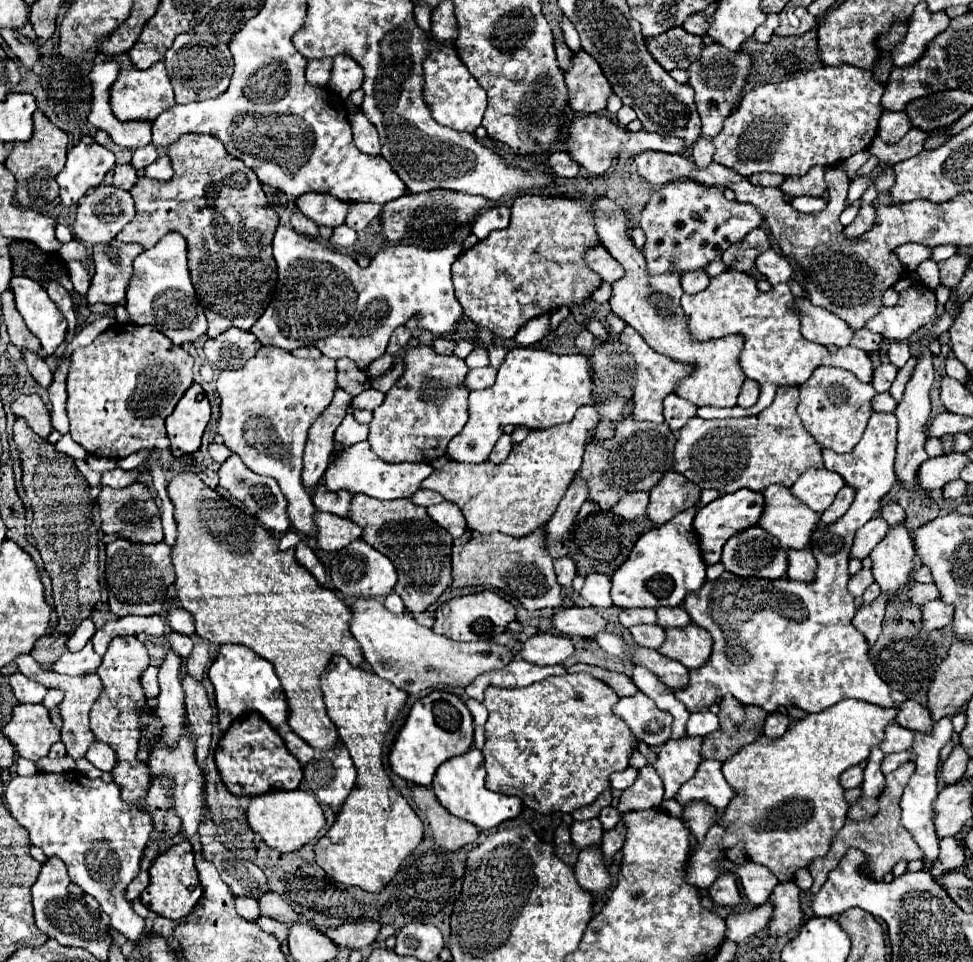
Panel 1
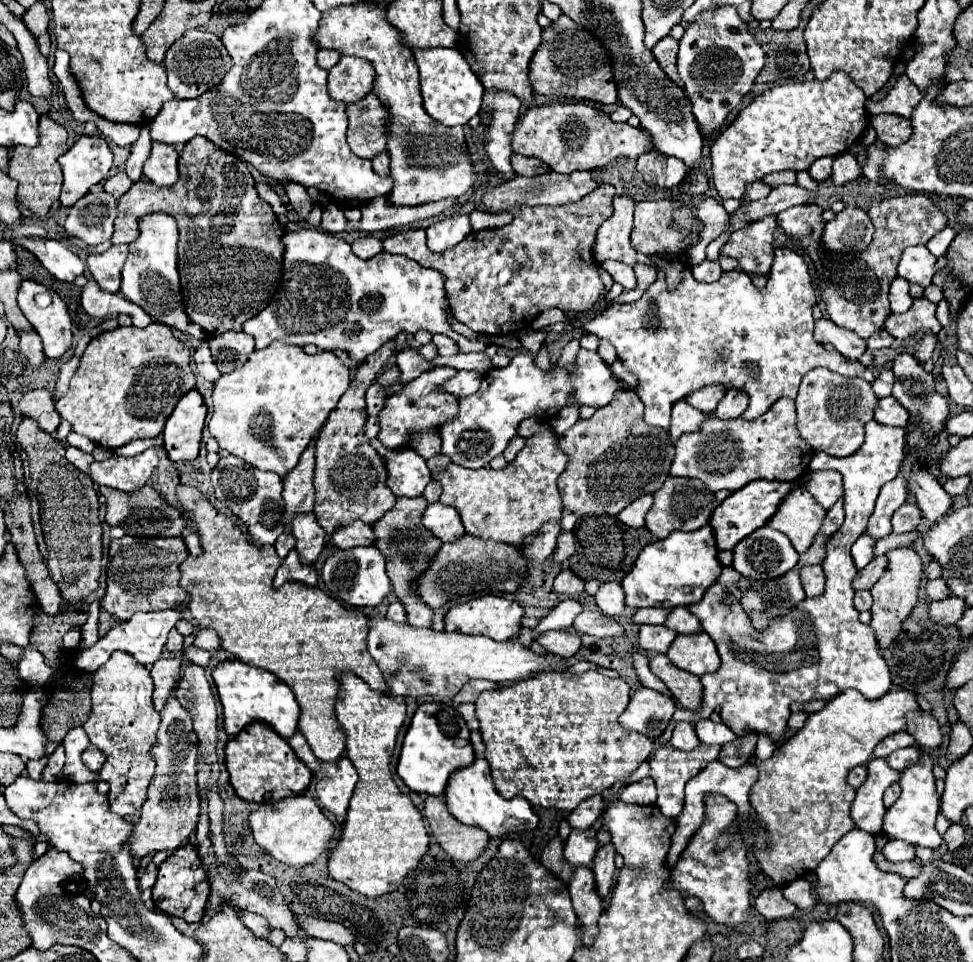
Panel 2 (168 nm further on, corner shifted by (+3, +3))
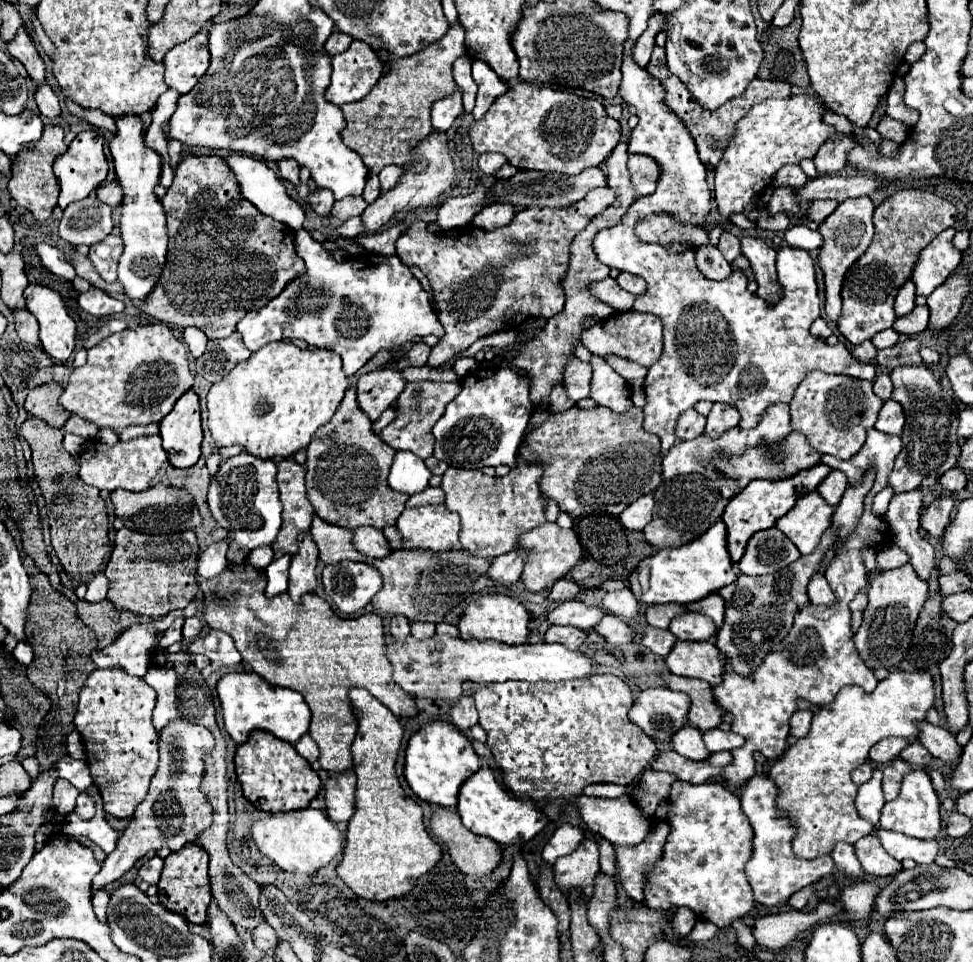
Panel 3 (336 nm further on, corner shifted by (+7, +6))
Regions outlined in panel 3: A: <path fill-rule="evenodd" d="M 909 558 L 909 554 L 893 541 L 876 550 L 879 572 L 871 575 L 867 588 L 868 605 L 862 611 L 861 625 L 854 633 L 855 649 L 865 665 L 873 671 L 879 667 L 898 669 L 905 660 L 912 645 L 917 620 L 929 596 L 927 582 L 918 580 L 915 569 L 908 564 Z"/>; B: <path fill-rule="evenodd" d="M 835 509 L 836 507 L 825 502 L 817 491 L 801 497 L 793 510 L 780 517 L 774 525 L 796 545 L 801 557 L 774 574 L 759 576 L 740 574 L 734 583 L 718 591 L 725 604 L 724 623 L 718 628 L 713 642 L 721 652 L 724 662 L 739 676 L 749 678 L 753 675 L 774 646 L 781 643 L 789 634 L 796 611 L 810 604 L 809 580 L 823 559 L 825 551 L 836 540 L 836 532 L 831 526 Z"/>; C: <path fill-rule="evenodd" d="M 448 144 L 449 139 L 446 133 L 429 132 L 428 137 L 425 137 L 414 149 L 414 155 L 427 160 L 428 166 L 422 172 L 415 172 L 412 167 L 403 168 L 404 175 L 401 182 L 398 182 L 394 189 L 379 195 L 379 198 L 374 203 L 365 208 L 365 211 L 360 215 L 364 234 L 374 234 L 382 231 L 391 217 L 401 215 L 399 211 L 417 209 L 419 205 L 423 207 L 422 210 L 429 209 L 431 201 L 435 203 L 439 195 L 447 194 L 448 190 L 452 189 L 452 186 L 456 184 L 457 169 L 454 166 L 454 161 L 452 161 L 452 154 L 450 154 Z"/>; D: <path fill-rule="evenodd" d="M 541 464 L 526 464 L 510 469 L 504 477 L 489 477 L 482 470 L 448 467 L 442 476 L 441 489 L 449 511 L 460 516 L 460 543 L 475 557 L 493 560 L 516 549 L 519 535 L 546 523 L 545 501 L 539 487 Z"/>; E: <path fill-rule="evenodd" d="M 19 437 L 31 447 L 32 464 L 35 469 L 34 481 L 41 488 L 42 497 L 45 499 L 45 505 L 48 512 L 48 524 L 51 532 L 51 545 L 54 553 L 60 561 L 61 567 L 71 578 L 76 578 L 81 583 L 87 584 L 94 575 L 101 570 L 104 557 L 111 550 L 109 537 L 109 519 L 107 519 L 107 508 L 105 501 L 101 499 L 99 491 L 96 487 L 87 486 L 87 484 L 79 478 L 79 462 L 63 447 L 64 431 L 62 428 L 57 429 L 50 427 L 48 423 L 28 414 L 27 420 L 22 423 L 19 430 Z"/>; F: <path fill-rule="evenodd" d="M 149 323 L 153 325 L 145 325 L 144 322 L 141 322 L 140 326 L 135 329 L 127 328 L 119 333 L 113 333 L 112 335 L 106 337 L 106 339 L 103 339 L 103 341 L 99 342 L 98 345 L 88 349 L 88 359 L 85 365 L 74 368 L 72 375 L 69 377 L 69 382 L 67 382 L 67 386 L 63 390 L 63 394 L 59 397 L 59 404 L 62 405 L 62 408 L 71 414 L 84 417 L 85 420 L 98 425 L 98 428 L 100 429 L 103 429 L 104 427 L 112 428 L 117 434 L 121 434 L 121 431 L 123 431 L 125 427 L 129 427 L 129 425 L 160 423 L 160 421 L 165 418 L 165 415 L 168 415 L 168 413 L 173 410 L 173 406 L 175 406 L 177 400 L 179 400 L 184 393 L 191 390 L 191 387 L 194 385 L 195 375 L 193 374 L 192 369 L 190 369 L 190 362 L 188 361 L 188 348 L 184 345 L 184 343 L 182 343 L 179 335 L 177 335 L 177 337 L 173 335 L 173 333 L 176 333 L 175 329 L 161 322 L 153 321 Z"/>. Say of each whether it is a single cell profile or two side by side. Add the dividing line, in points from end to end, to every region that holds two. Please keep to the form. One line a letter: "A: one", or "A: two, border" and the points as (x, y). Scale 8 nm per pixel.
A: two, border (907, 564), (893, 568), (879, 571)
B: two, border (830, 525), (822, 533), (816, 547), (808, 554), (801, 555)
C: one
D: one
E: one
F: one

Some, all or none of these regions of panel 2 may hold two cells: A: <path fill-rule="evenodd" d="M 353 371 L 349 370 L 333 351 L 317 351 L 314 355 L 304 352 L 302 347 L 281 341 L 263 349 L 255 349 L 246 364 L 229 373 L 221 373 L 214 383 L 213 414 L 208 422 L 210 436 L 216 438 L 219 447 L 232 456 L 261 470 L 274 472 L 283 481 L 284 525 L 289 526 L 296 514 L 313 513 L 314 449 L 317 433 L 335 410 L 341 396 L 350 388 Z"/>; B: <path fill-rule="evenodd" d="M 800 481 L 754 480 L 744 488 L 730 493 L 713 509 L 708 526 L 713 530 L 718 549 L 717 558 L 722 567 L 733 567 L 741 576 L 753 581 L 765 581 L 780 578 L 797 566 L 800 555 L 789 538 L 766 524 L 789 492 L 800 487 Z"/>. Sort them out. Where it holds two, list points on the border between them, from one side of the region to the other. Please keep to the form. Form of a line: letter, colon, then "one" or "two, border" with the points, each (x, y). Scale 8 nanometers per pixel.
A: two, border (315, 437), (300, 454), (297, 463), (284, 476), (284, 479)
B: two, border (765, 526), (757, 527), (732, 549), (732, 566)

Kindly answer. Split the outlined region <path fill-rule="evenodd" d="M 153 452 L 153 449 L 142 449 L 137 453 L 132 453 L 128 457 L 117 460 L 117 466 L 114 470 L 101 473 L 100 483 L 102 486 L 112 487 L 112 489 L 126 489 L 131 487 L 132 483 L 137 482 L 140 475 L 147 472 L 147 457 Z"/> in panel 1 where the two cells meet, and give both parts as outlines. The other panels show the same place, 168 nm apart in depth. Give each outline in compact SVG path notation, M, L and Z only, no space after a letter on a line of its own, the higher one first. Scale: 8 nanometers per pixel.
M142 449L141 451L137 451L137 453L128 455L128 457L118 459L117 466L125 470L136 469L139 465L145 464L147 457L149 457L152 452L153 449Z
M147 464L139 465L136 469L125 470L116 466L114 470L101 473L100 483L102 486L112 487L112 489L126 489L132 483L137 482L140 475L147 472Z

